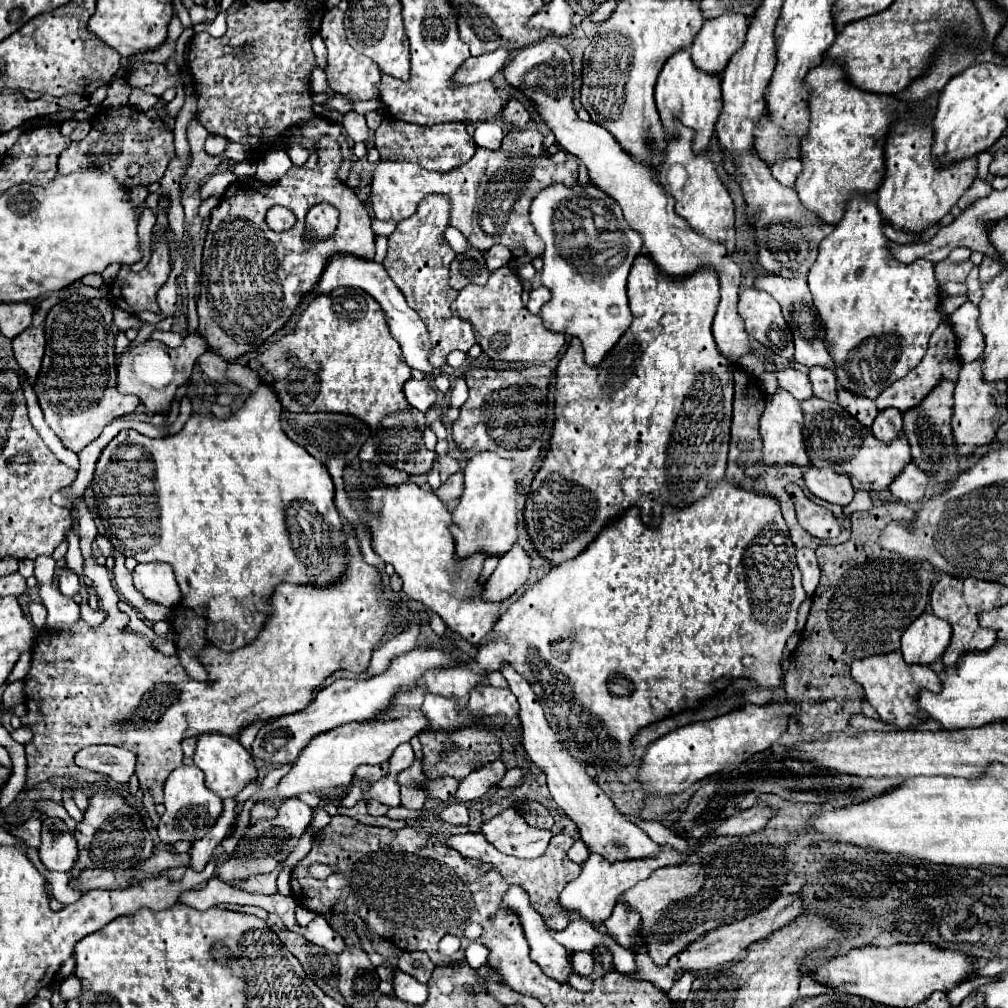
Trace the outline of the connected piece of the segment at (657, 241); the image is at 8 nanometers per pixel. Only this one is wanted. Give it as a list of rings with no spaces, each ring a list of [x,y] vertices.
[[[547,36],[540,42],[525,46],[523,50],[517,50],[515,58],[509,60],[503,72],[509,84],[519,88],[525,96],[529,96],[535,102],[537,112],[543,114],[543,120],[553,130],[561,148],[581,158],[581,162],[589,170],[589,180],[619,202],[629,226],[633,226],[633,230],[641,232],[643,236],[641,254],[649,254],[653,260],[657,260],[657,266],[661,266],[665,274],[691,274],[691,270],[697,270],[703,264],[709,264],[717,270],[721,284],[721,302],[717,306],[713,322],[713,336],[721,354],[727,360],[739,364],[741,356],[749,354],[751,350],[749,332],[745,330],[743,318],[737,312],[741,268],[731,260],[723,244],[709,242],[705,236],[695,234],[693,228],[685,222],[685,218],[675,214],[675,200],[659,184],[657,176],[653,176],[653,168],[649,164],[639,162],[629,152],[625,152],[621,144],[613,138],[613,134],[603,126],[579,120],[571,104],[573,68],[571,56],[565,50],[565,46],[561,46],[555,36]]]

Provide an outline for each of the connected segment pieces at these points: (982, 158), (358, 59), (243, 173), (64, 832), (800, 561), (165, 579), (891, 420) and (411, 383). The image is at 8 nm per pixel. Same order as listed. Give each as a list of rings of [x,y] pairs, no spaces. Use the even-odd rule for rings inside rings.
[[[985,151],[977,155],[978,161],[978,178],[987,181],[989,175],[989,166],[993,160],[993,153],[991,151]]]
[[[335,6],[335,8],[329,8],[323,16],[323,22],[321,22],[321,30],[319,30],[321,38],[325,40],[325,46],[327,46],[327,82],[329,86],[351,98],[351,100],[369,100],[369,98],[377,98],[379,96],[379,78],[381,78],[381,72],[377,68],[377,64],[355,52],[351,48],[351,44],[347,42],[347,34],[345,34],[345,26],[343,26],[343,12]]]
[[[241,160],[233,166],[233,172],[239,176],[239,178],[247,178],[247,176],[255,176],[255,170],[257,170],[257,164],[255,160]]]
[[[45,818],[41,832],[41,846],[39,846],[41,862],[49,870],[69,872],[73,868],[73,862],[77,860],[77,854],[79,848],[67,824],[57,818]]]
[[[811,548],[797,550],[797,566],[803,574],[803,588],[805,588],[807,596],[813,596],[813,592],[819,584],[819,566],[817,566],[815,552]]]
[[[165,562],[137,564],[133,570],[133,584],[147,600],[163,606],[175,606],[181,598],[173,566]]]
[[[887,408],[887,410],[877,414],[871,428],[873,428],[875,438],[881,438],[883,442],[889,442],[901,432],[901,426],[903,426],[901,414],[897,410],[893,410],[893,408]]]
[[[407,380],[405,382],[405,386],[403,386],[403,392],[405,392],[405,398],[407,398],[407,402],[413,406],[413,408],[417,408],[417,410],[421,410],[421,412],[427,412],[433,404],[435,404],[435,400],[437,400],[437,392],[429,386],[429,382],[427,380]]]

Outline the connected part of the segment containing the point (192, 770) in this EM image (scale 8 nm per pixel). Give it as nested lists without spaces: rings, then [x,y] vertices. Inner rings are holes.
[[[197,766],[175,768],[165,782],[163,792],[165,792],[163,798],[165,814],[161,816],[157,830],[159,830],[159,838],[167,844],[173,844],[177,840],[195,842],[197,838],[203,838],[205,830],[209,830],[209,826],[213,826],[213,822],[217,820],[217,814],[221,814],[221,798],[217,798],[217,794],[213,794],[205,786],[205,776]]]

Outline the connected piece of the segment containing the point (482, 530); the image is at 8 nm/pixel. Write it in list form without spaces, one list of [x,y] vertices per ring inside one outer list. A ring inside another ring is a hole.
[[[479,452],[471,458],[465,458],[465,492],[461,496],[461,502],[453,510],[453,528],[451,534],[455,538],[457,556],[465,558],[471,552],[485,552],[485,554],[505,554],[515,540],[517,540],[517,490],[519,482],[515,480],[513,472],[513,460],[501,458],[495,452]]]

